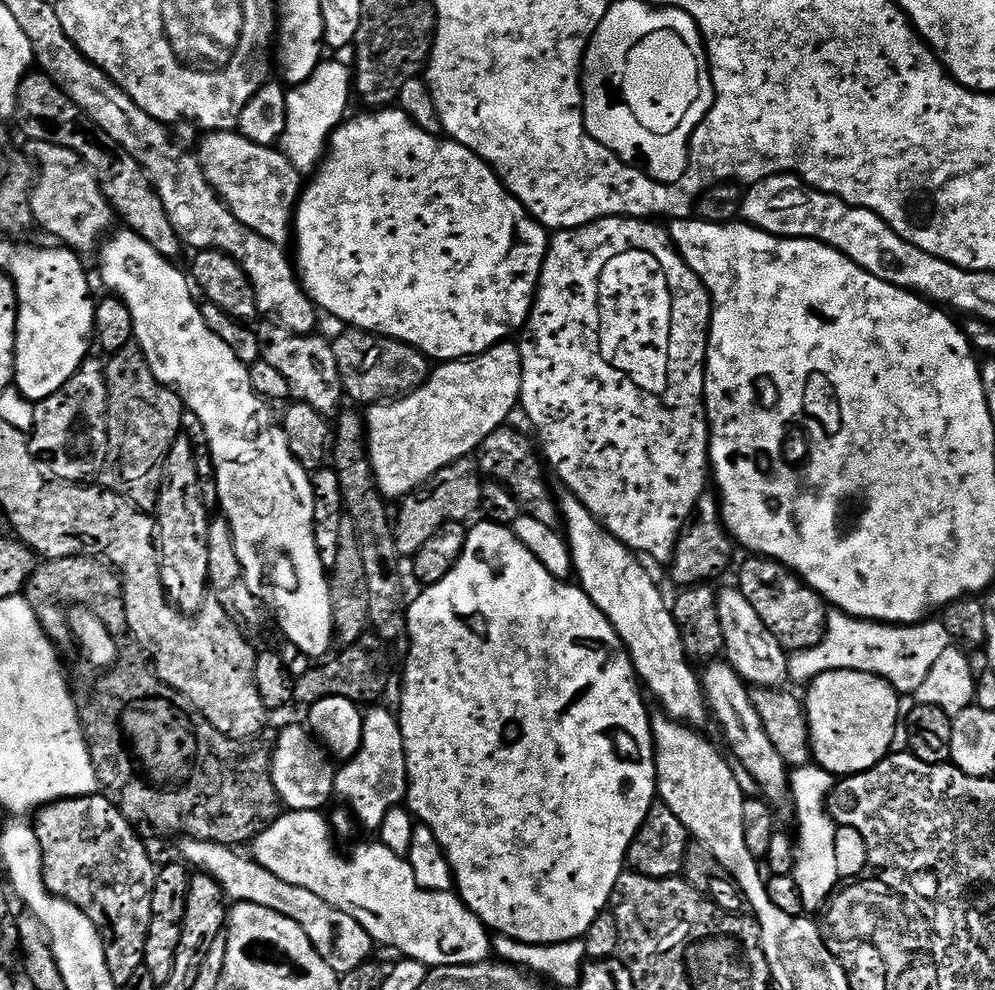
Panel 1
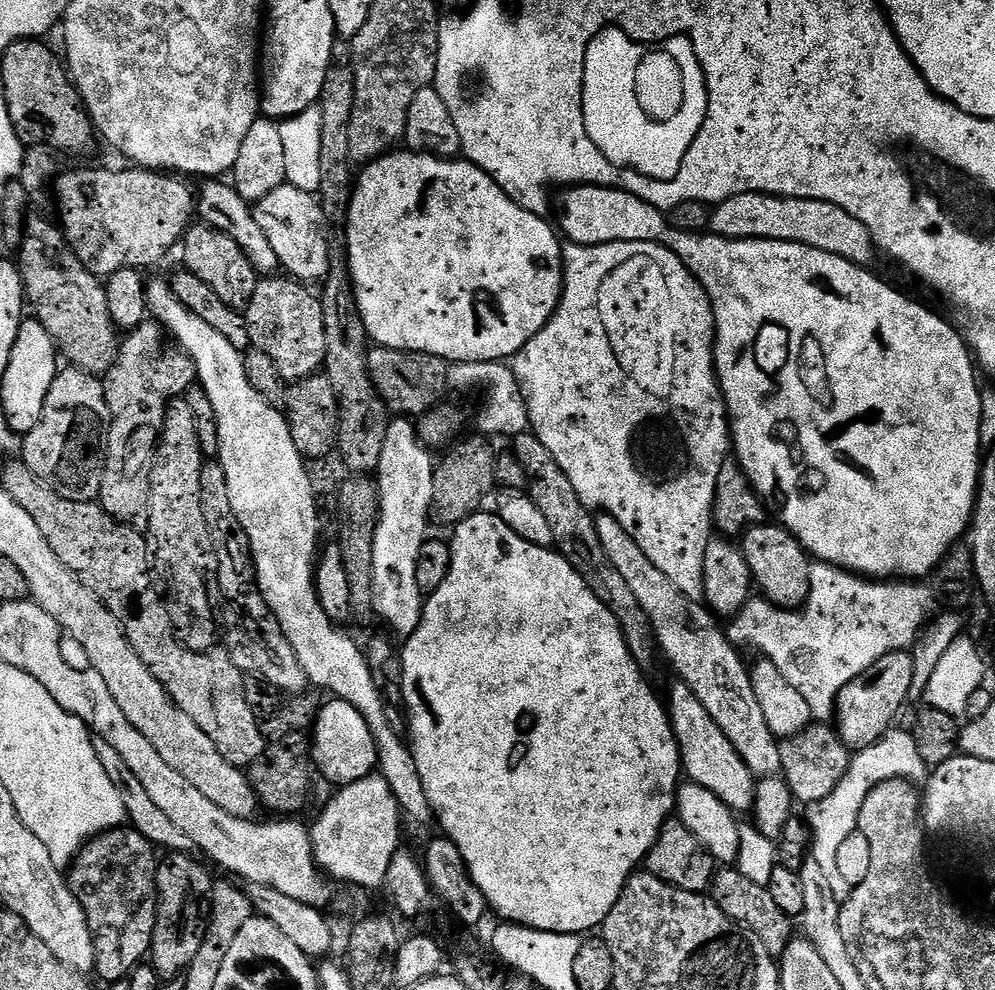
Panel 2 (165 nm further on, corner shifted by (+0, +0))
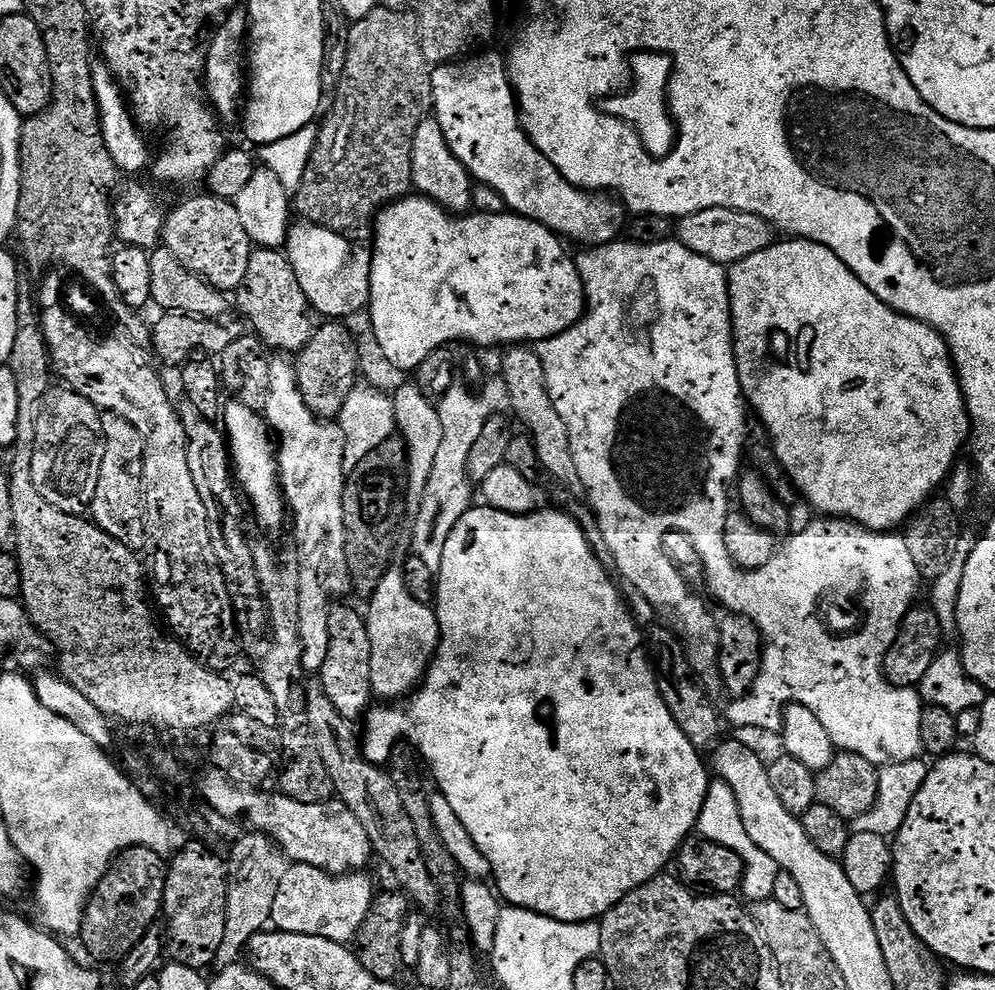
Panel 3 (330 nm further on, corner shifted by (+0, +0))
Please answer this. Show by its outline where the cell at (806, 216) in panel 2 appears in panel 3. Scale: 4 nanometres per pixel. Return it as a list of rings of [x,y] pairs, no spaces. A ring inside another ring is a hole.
[[[711,208],[695,212],[683,217],[675,225],[674,236],[686,250],[694,250],[694,254],[702,254],[702,258],[710,258],[710,262],[731,266],[742,262],[742,258],[750,258],[750,254],[758,254],[758,250],[766,250],[774,243],[774,229],[758,214],[746,214],[742,210],[729,208]]]

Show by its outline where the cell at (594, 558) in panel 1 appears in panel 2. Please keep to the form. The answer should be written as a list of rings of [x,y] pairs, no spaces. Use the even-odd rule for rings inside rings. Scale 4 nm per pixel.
[[[676,682],[668,692],[668,700],[666,696],[666,711],[687,779],[710,790],[710,794],[714,794],[733,812],[751,813],[757,777],[752,775],[746,762],[742,762],[738,750],[734,750],[734,742],[730,742],[726,734],[722,734],[722,726],[718,726],[718,722],[710,718],[710,710],[706,710],[706,706],[698,702],[694,690],[690,690],[690,686],[683,682]]]

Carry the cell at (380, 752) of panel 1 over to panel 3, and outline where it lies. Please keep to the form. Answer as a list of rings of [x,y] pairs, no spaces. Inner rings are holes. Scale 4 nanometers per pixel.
[[[292,864],[286,870],[286,875],[282,877],[282,886],[278,886],[278,894],[274,897],[271,923],[279,931],[289,932],[290,934],[330,938],[343,945],[355,941],[356,931],[362,926],[374,899],[372,884],[364,875],[363,871],[351,874],[333,874],[318,870],[309,864]]]

